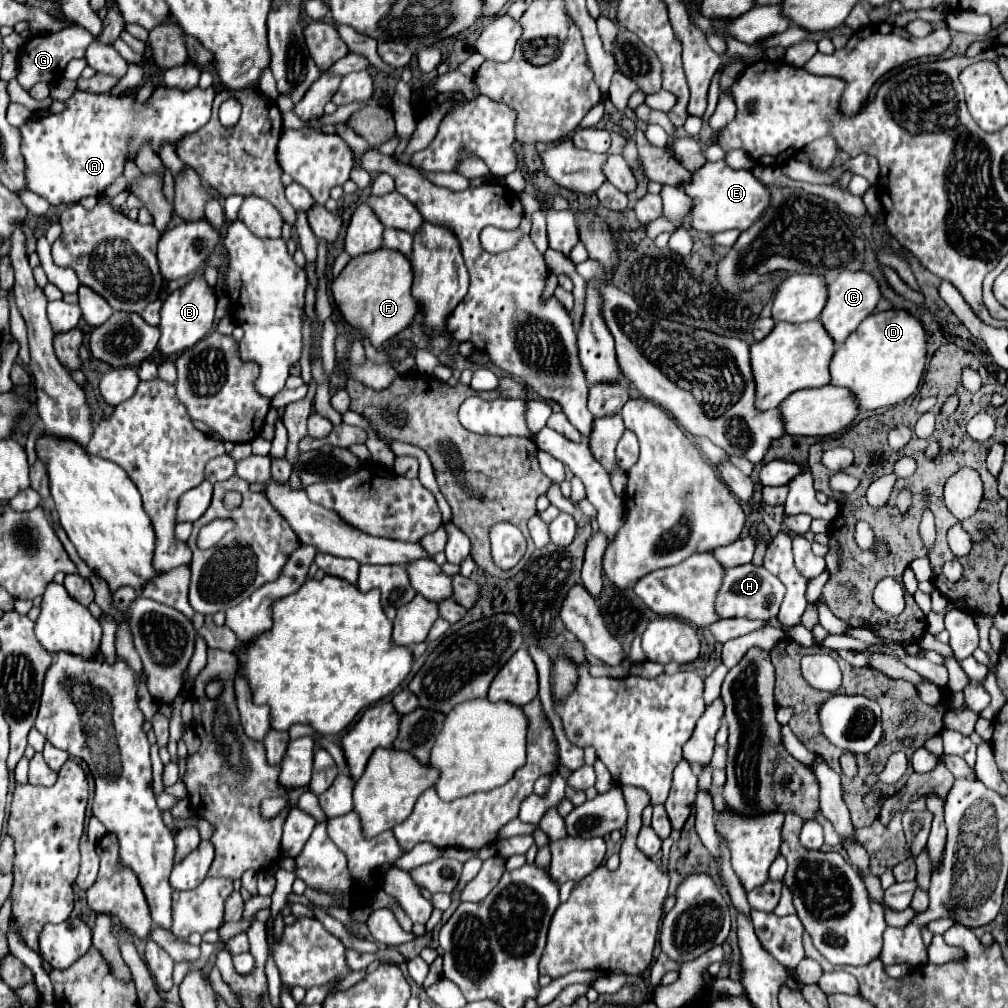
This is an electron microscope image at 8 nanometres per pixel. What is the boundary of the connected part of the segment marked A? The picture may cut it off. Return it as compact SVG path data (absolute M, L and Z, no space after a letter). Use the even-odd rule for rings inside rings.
M158 88L144 104L138 104L132 96L110 96L110 94L88 94L88 92L74 92L72 98L66 100L66 110L60 114L48 114L44 118L30 118L24 122L18 130L22 134L22 156L26 162L24 178L26 188L34 194L42 196L50 204L70 204L78 202L84 196L100 196L106 186L112 184L112 180L122 174L124 170L124 158L128 154L136 154L140 144L144 140L152 142L154 152L158 152L160 142L176 144L182 136L192 134L200 130L210 120L210 108L214 100L214 88L192 88L188 92L170 90L170 88ZM128 140L134 140L134 144L128 148Z

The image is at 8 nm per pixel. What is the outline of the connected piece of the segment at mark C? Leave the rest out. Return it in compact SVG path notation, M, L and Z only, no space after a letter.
M866 270L840 272L838 278L834 282L830 282L830 286L828 286L828 304L822 310L820 320L822 320L824 328L828 330L828 334L834 338L834 342L842 344L846 340L846 336L850 336L850 332L854 332L860 326L860 322L872 314L872 310L878 306L880 300L882 300L880 284L870 272L866 272Z

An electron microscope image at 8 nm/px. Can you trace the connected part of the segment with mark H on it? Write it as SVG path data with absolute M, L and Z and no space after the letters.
M742 564L728 568L722 578L722 588L718 590L714 608L720 618L748 618L748 620L768 620L778 616L778 608L784 598L784 584L772 576L764 566Z

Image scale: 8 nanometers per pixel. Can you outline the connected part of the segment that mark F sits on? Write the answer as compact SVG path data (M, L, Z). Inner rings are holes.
M382 246L370 254L352 258L348 266L340 272L340 276L330 284L330 288L342 316L356 330L362 330L378 348L380 344L408 328L412 320L420 314L420 306L418 302L414 302L412 296L412 282L414 270L410 260L398 250Z

